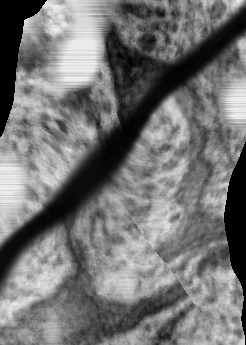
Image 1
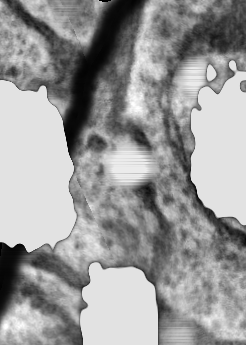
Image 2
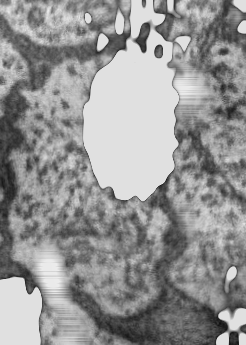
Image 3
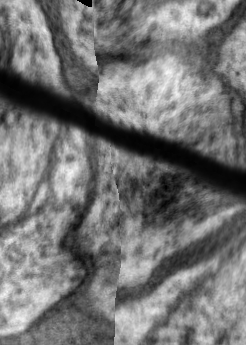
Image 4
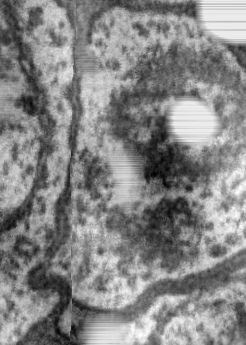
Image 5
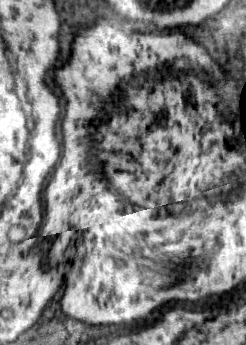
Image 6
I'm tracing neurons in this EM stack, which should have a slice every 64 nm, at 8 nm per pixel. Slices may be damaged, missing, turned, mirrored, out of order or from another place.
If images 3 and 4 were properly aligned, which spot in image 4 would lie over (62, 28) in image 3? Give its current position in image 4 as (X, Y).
(169, 26)

